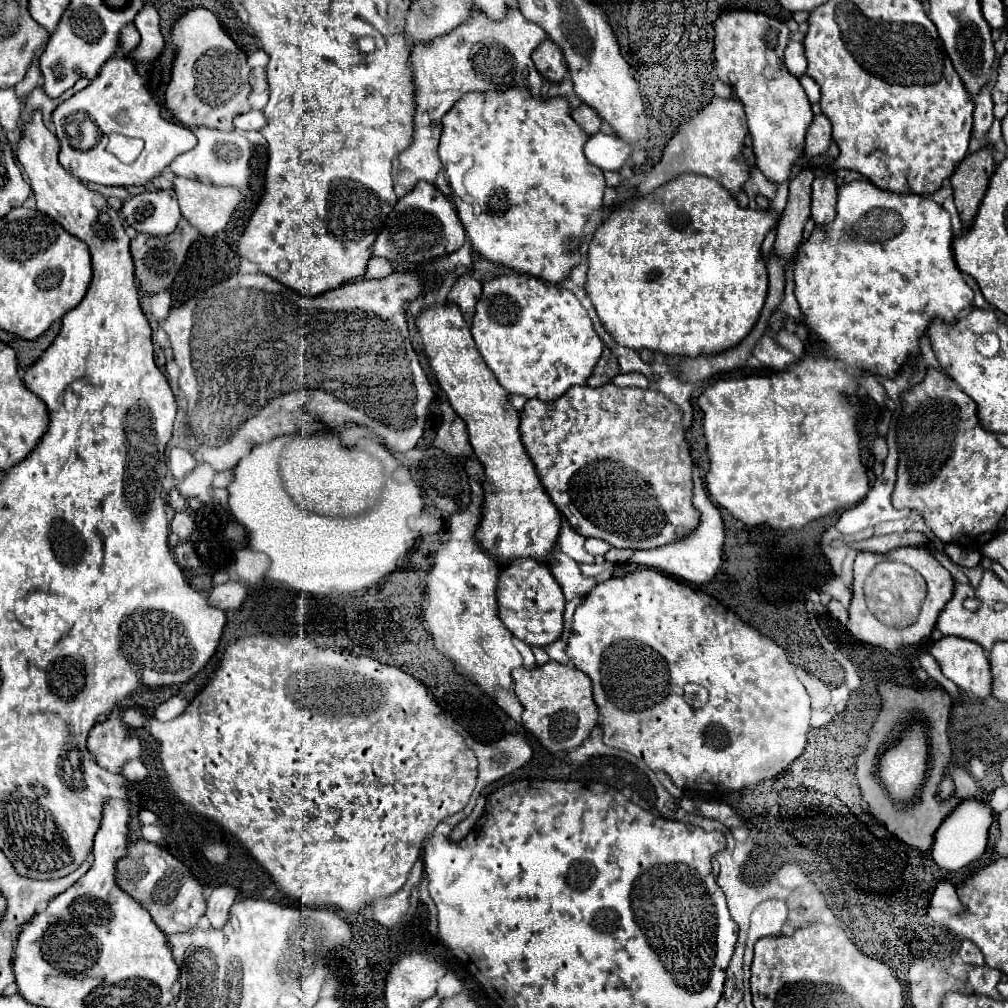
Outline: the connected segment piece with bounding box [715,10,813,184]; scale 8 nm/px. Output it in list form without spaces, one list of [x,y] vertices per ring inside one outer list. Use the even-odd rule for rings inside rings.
[[[729,10],[715,20],[717,72],[731,72],[731,86],[747,114],[757,168],[775,184],[789,180],[791,166],[803,156],[805,134],[813,120],[811,104],[799,80],[789,74],[783,52],[789,28],[773,16],[751,10]]]

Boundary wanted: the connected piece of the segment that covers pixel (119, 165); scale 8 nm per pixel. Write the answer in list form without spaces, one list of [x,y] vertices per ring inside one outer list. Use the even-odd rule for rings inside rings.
[[[127,58],[107,60],[85,90],[65,100],[57,108],[57,112],[53,112],[53,124],[55,134],[61,142],[59,162],[63,164],[63,168],[83,182],[95,182],[103,186],[147,184],[149,180],[159,176],[163,168],[169,166],[179,154],[189,152],[197,142],[195,134],[189,128],[171,124],[161,116],[159,104],[151,96],[145,78],[137,74],[135,64]],[[105,146],[117,158],[109,158]]]

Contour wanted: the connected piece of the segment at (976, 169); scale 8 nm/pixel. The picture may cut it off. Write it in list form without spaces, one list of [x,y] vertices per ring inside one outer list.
[[[985,146],[977,152],[967,154],[951,174],[955,204],[961,214],[963,226],[969,226],[973,222],[993,170],[993,146]]]

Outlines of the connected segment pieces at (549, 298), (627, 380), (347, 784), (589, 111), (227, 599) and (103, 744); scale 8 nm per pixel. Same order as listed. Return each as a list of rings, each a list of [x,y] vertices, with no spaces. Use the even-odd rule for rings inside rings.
[[[519,272],[503,274],[483,282],[483,294],[477,302],[471,332],[483,360],[509,394],[521,394],[525,398],[539,398],[545,402],[557,400],[571,386],[587,384],[587,378],[591,376],[605,346],[599,334],[593,330],[587,310],[573,292]]]
[[[629,372],[629,374],[617,374],[613,378],[613,384],[615,386],[637,386],[637,388],[647,388],[649,386],[649,380],[639,374],[639,372]]]
[[[253,634],[225,648],[213,678],[205,688],[199,690],[199,694],[179,718],[165,724],[151,718],[145,724],[145,730],[161,744],[161,764],[175,794],[195,814],[217,822],[239,842],[243,842],[251,856],[275,880],[279,890],[301,900],[309,908],[333,904],[345,912],[359,912],[373,904],[373,900],[391,896],[407,882],[417,854],[421,854],[423,840],[433,834],[439,822],[463,810],[471,798],[477,782],[477,758],[473,750],[467,748],[463,736],[453,730],[453,723],[447,718],[448,715],[429,694],[425,684],[397,666],[389,666],[367,656],[353,656],[331,648],[319,648],[313,646],[305,636]]]
[[[581,104],[579,108],[573,110],[573,120],[587,132],[587,134],[593,134],[593,132],[599,132],[601,128],[601,118],[593,112],[593,108]]]
[[[233,580],[213,586],[209,592],[209,604],[221,610],[237,610],[245,598],[247,598],[247,588],[241,582]]]
[[[113,708],[105,722],[93,726],[87,740],[97,764],[113,774],[121,774],[123,764],[139,758],[143,752],[141,740],[129,732],[129,724],[121,720],[121,712],[121,708]]]

